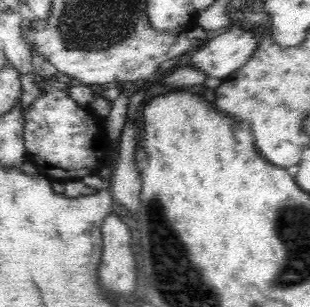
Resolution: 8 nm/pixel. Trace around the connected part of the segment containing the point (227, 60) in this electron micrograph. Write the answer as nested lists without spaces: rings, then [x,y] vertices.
[[[244,25],[230,26],[227,31],[209,39],[191,57],[190,65],[204,71],[207,78],[222,80],[242,68],[260,45],[259,35]]]

